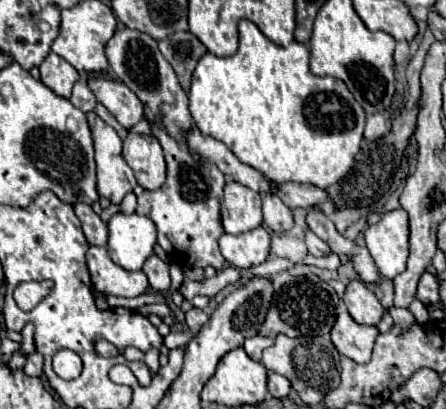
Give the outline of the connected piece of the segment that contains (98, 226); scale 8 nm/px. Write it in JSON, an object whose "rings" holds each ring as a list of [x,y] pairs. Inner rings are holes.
{"rings":[[[76,203],[74,213],[82,223],[82,231],[90,245],[104,245],[108,239],[108,225],[86,203]]]}

